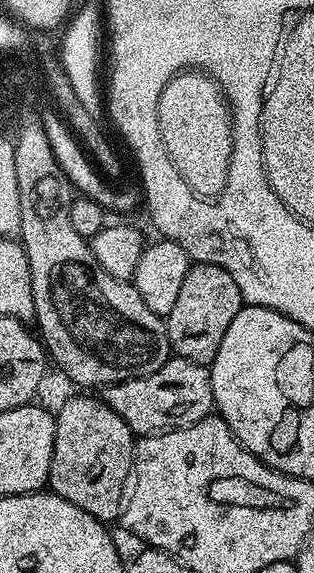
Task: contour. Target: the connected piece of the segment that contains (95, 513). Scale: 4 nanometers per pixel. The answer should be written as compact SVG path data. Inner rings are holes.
M92 394L72 396L55 413L54 454L48 461L47 487L74 502L95 520L111 522L122 512L126 485L132 474L134 434L130 426L103 399Z

